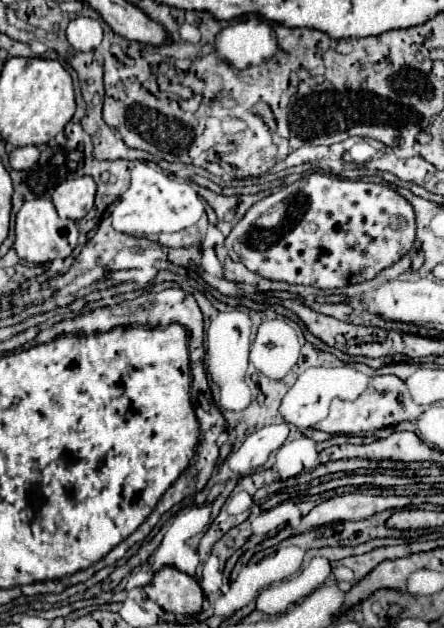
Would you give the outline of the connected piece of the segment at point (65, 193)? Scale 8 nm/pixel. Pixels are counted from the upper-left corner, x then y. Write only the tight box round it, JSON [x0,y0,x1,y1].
[53,177,95,219]

